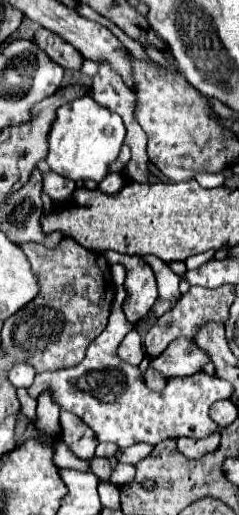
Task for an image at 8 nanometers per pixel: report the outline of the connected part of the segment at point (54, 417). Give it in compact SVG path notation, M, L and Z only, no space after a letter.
M42 393L38 397L38 421L36 421L38 429L42 429L44 433L60 433L58 413L60 413L60 407L52 401L48 393Z

